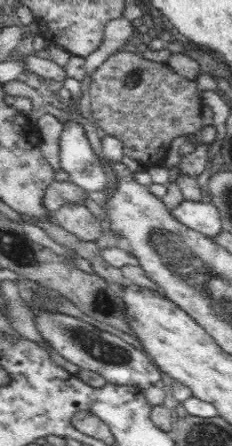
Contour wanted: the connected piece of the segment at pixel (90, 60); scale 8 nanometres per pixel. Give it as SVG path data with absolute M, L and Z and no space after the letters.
M126 17L114 18L114 20L106 22L102 44L94 52L84 57L85 70L88 75L94 74L100 65L110 59L112 54L116 54L122 46L126 46L132 40L134 31L132 21Z

